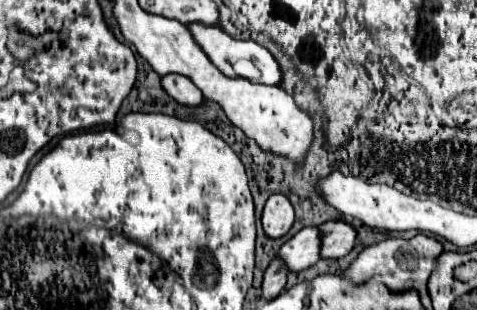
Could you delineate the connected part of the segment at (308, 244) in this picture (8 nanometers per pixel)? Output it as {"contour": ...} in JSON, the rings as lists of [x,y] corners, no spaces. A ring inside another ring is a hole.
{"contour":[[[303,228],[279,248],[277,256],[285,262],[289,272],[301,272],[319,260],[319,244],[317,228]]]}

